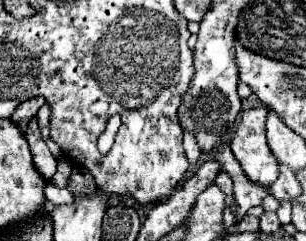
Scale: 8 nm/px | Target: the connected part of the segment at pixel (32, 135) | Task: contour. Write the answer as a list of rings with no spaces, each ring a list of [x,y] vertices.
[[[33,118],[25,130],[25,138],[29,142],[29,148],[31,148],[31,154],[33,154],[33,164],[35,164],[35,170],[45,178],[45,180],[51,180],[53,174],[55,174],[55,168],[57,168],[57,160],[55,156],[47,150],[41,134],[39,134],[39,126],[37,126],[37,120]]]

